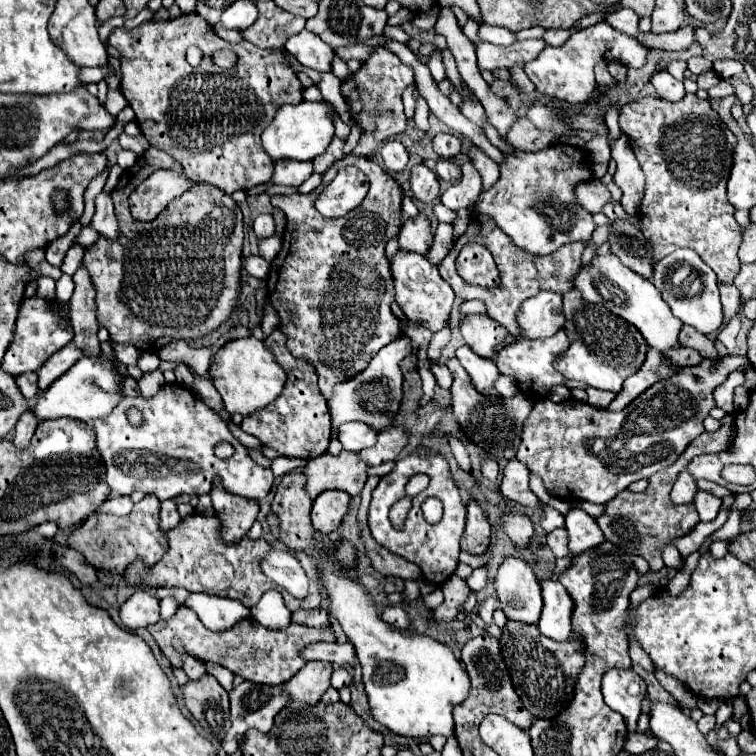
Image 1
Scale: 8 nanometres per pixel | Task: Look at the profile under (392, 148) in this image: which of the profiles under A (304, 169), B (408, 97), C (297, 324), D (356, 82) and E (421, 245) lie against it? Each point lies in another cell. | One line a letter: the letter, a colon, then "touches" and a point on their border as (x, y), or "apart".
A: apart
B: apart
C: touches (385, 169)
D: touches (386, 140)
E: apart

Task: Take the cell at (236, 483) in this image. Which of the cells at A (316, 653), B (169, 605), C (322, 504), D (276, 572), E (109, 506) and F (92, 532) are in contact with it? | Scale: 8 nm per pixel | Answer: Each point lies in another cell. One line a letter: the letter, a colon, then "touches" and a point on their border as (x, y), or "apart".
A: apart
B: apart
C: apart
D: apart
E: touches (120, 494)
F: touches (154, 495)

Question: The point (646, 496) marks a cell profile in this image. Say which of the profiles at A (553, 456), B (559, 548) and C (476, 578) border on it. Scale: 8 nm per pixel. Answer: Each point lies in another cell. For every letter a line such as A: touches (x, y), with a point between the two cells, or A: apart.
A: touches (677, 457)
B: apart
C: apart

